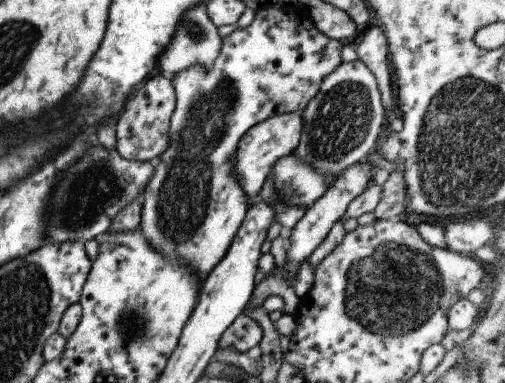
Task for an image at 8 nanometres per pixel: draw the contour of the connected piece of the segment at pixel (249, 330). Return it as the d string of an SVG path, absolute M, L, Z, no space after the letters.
M242 313L226 329L219 342L219 349L247 353L250 349L259 345L263 337L263 330L259 323L250 316Z

